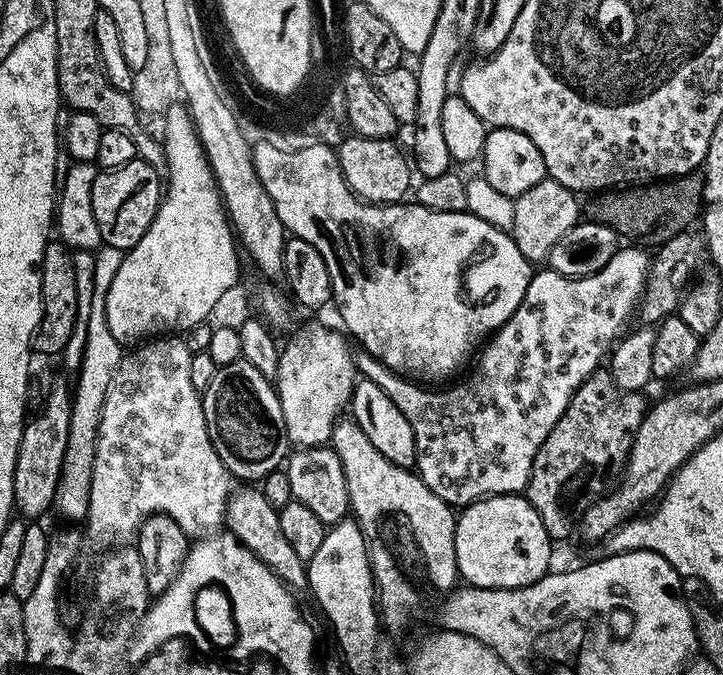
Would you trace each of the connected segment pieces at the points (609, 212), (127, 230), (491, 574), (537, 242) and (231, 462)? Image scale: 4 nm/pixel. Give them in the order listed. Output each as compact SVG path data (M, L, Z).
M699 171L687 172L684 176L673 176L671 179L597 191L589 200L592 201L586 204L586 216L591 223L614 230L620 238L633 245L659 246L679 232L689 231L695 220L697 223L705 203L704 177Z
M139 158L126 162L126 166L97 171L91 199L94 219L98 222L103 243L121 250L133 248L138 238L142 238L142 234L150 230L150 222L154 222L156 211L160 208L161 173Z
M517 494L515 496L488 496L484 500L475 500L474 503L467 505L456 517L456 570L461 577L464 576L469 585L484 588L518 588L530 586L538 582L543 576L550 572L548 563L552 560L553 541L550 539L546 526L542 526L542 518L538 518L538 510L529 502L527 495Z
M545 178L538 186L526 190L526 194L515 197L514 222L510 235L529 262L547 261L550 250L562 242L562 238L575 224L581 223L582 204L576 200L579 200L577 193L551 178Z
M238 359L233 364L219 365L208 388L203 389L204 417L218 458L226 466L228 475L240 482L260 482L285 463L290 452L290 441L286 422L282 418L280 395L276 393L273 381L254 370L250 362Z

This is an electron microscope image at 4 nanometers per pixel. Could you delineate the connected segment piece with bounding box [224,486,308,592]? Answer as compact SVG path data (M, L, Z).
M254 486L240 488L242 489L235 489L228 498L224 520L227 529L293 591L305 591L308 586L306 564L298 558L298 554L294 553L290 542L282 534L279 511L266 502L261 489Z

